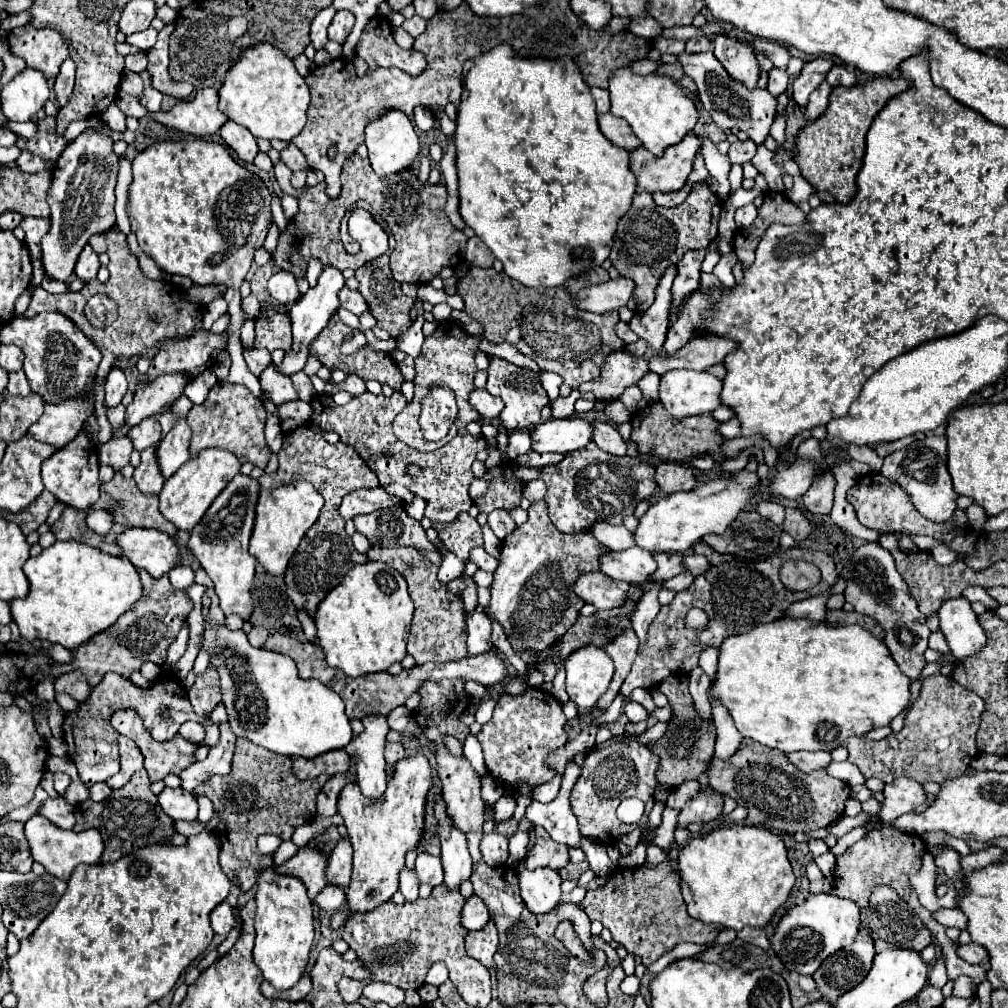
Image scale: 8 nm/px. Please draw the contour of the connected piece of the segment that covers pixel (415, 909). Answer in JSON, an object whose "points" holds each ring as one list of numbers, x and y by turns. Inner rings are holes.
{"points":[[446,885,432,889,428,899,396,905,388,901,370,913,356,913,346,921,342,937,356,951,358,959,370,967,372,977,368,981,386,981,400,989,420,989,424,985,428,969,436,961,444,961,450,971,450,981,468,1005,486,1007,490,1003,490,973,478,961,466,955,464,939,466,929,454,929,454,909,462,909,464,897,460,891,448,891]]}

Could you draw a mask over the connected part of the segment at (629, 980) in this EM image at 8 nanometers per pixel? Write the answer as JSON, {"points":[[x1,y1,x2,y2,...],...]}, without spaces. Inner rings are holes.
{"points":[[635,975,626,976,620,984,621,991,630,996,636,996,639,993,640,979]]}

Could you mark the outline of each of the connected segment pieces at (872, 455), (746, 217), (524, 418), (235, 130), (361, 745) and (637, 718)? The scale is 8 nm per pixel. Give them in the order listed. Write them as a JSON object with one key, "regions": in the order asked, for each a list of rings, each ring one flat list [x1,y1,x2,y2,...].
{"regions":[[[848,445,848,453,852,459,862,461,862,463,870,463,874,471,880,471,882,467,882,459,876,455,876,451,872,447,860,447,860,445]],[[744,205,744,207,740,207,738,211,736,211,736,225,738,227,748,227,748,225,752,225,754,223,754,219,758,217,758,209,754,207,754,205]],[[494,357,490,361,486,389,504,401,504,411,500,413,500,425,508,431,516,431,516,429,524,431,524,429,538,425,540,423,540,411,550,401,546,391,542,389,540,381,538,381,538,373,524,369,524,367,518,367,514,363,510,363,506,359,498,359,498,357]],[[226,121,220,129,220,137,226,141,226,145,230,145,238,153,242,161,254,161,254,157,260,151,254,135,236,121]],[[368,715,362,719,364,731,356,735,346,753,354,759,358,785,366,797,380,797,386,789,386,761,384,743,390,733,388,719,384,715]],[[626,701,624,713,626,713,628,721,632,721,632,723,640,723,640,721,648,719,648,711,640,703,636,703,636,701]]]}

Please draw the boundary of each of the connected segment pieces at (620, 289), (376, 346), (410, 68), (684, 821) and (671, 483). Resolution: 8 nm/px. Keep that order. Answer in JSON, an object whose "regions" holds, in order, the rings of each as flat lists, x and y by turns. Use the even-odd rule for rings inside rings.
{"regions":[[[622,277,616,281,606,281,586,287,576,293,574,301,582,311,604,315,608,311,618,311,622,305,626,305,632,293,634,293,634,281]],[[365,330,362,332,366,339,368,346,375,351,383,351,390,353,390,339,389,340,378,340,371,330]],[[386,15,370,19,356,47,356,55,362,57,372,71,378,67,398,67,410,75,418,75,426,69,426,57,422,57,422,53,406,51,394,41]],[[700,791,694,799,690,799,678,817,678,827,688,827,690,823,710,823,722,813,722,797,720,793]],[[664,461,656,467,656,483,666,495,670,495,670,493,694,489,696,477,690,467,684,467,674,461]]]}

